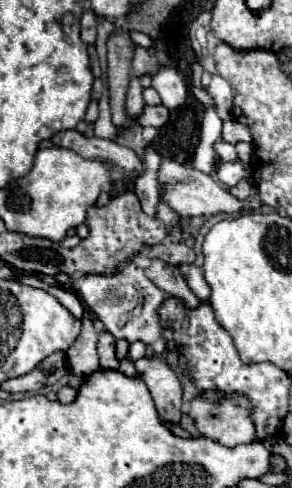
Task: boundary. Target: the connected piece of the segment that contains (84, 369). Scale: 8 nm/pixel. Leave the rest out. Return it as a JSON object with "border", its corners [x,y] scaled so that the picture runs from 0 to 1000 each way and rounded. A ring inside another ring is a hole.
{"border":[[[288,631],[281,680],[274,680],[274,689],[247,701],[247,709],[226,721],[233,758],[247,766],[288,775],[288,770],[301,770],[301,766],[315,766],[315,762],[329,762],[342,754],[329,705],[336,705],[336,680],[322,676],[315,652],[308,652],[301,635]]]}

